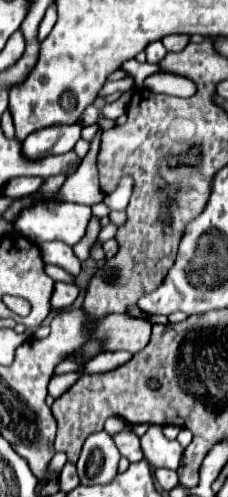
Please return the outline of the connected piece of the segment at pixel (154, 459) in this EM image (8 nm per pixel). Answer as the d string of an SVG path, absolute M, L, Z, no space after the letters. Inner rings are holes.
M150 425L148 431L140 438L140 443L146 461L154 469L166 467L176 471L182 465L184 447L178 441L170 441L164 437L161 426Z

